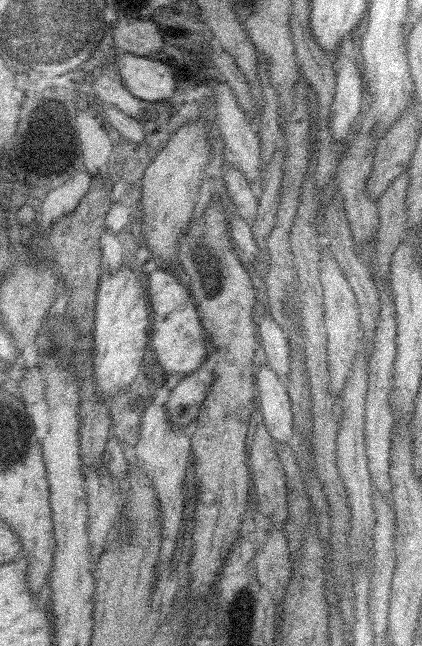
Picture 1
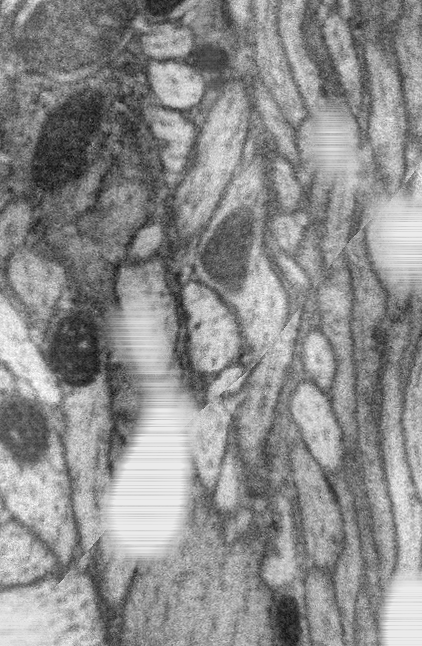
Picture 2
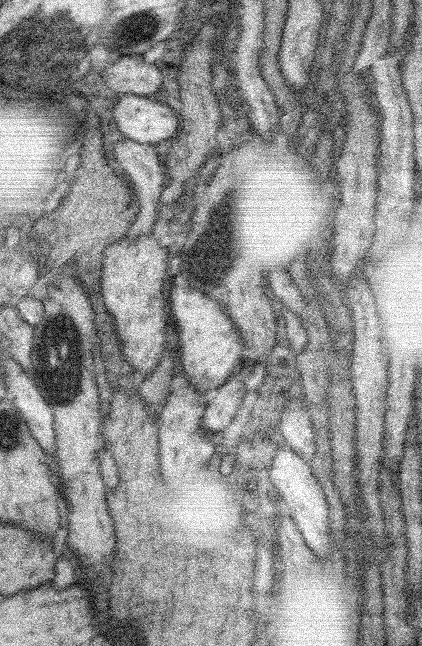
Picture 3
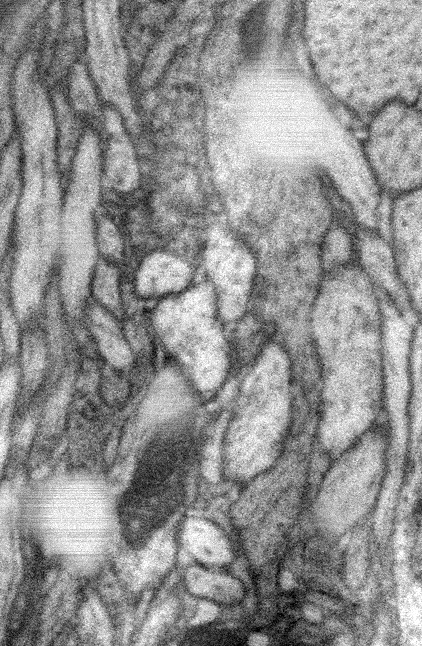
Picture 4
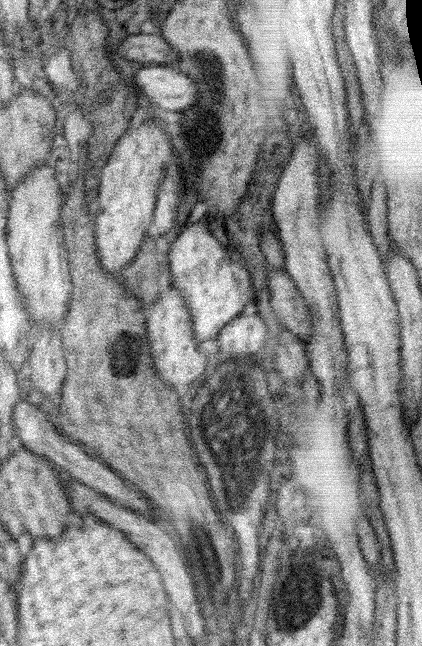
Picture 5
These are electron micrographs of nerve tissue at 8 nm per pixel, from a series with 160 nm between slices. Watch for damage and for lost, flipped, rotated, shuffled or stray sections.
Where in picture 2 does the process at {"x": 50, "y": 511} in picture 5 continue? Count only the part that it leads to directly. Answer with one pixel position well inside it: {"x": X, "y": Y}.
{"x": 13, "y": 558}

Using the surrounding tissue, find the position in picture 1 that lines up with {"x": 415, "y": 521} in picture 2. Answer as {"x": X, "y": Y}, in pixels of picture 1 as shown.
{"x": 376, "y": 530}

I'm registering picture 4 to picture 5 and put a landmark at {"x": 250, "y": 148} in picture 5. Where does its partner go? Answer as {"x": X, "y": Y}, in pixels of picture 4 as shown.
{"x": 111, "y": 463}

